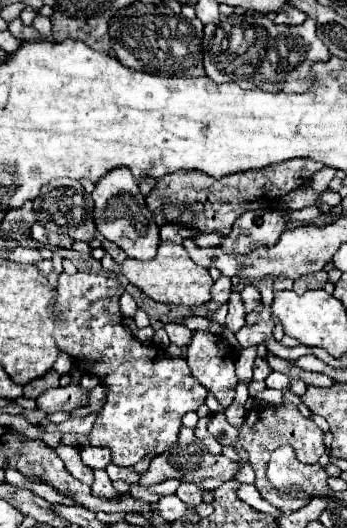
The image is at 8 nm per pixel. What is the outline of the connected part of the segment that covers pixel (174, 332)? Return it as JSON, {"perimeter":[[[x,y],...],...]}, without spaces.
{"perimeter":[[[165,324],[165,330],[169,334],[169,340],[181,348],[189,346],[189,342],[193,338],[193,332],[183,324]]]}

